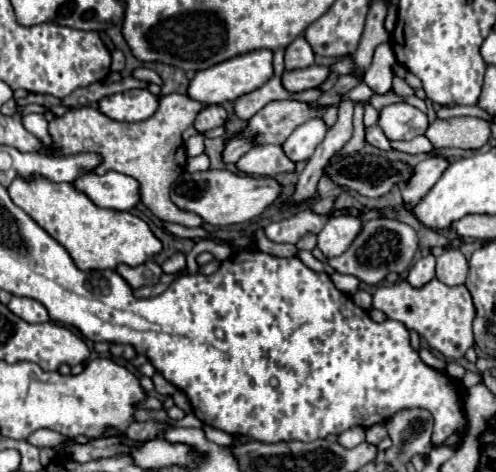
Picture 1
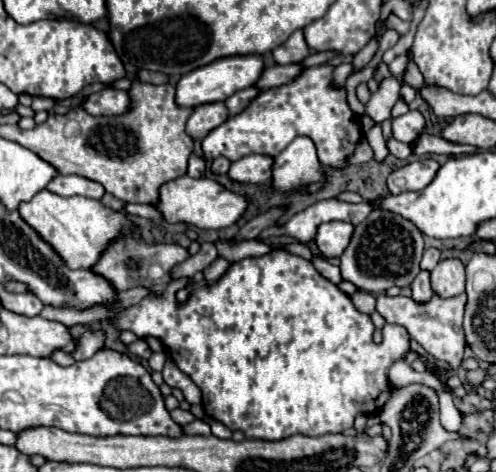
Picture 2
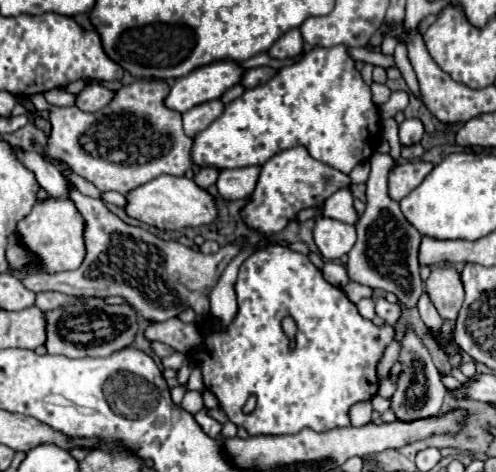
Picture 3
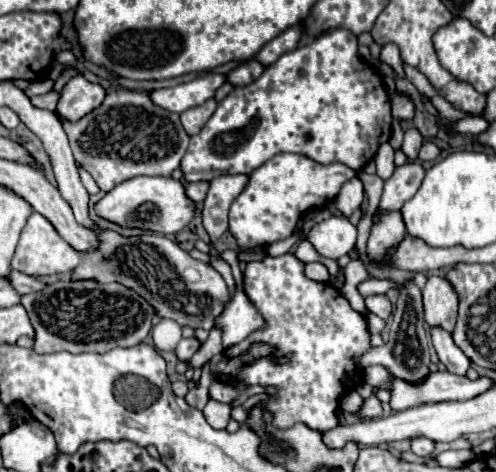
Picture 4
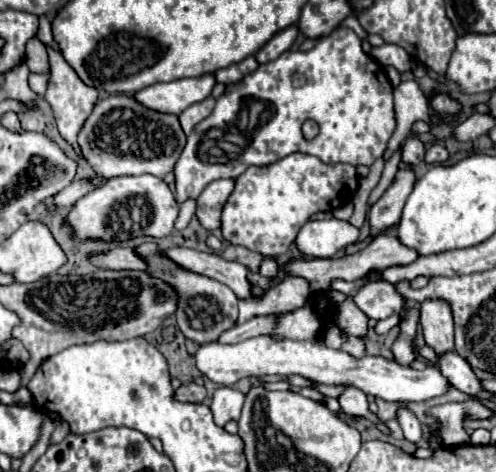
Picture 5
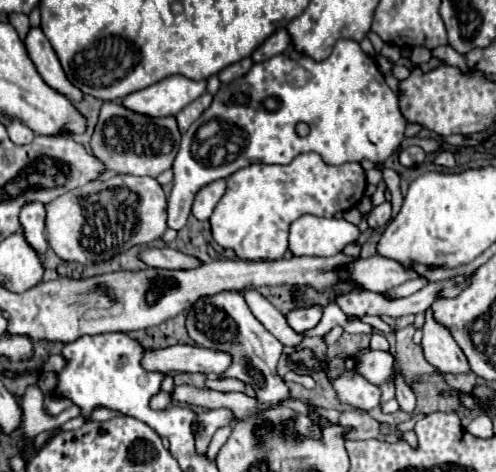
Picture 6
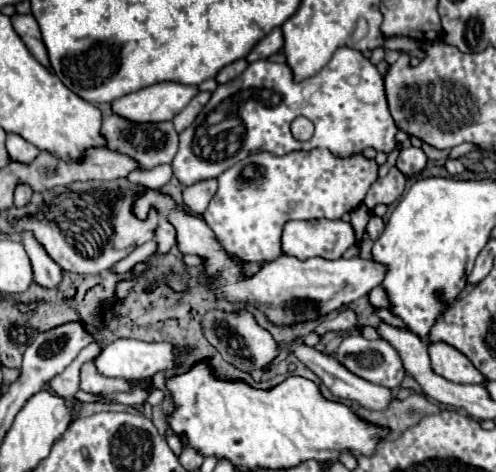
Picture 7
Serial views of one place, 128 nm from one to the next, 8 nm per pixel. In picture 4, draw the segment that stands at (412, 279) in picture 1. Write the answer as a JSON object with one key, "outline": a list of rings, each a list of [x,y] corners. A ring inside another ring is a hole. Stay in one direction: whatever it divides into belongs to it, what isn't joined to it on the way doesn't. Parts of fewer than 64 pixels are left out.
{"outline":[[[432,328],[432,344],[436,348],[438,360],[446,366],[448,372],[462,376],[466,374],[466,370],[470,368],[470,360],[452,342],[452,336],[448,332],[444,332],[442,328]]]}

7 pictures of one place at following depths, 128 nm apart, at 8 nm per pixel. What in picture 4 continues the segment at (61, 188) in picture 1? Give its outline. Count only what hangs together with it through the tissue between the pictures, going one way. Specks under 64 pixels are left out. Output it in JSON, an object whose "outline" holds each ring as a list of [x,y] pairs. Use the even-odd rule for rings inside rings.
{"outline":[[[32,212],[20,234],[20,242],[12,258],[12,268],[28,276],[48,276],[48,274],[74,270],[78,264],[80,264],[80,254],[58,236],[58,232],[52,228],[52,224],[44,216],[40,216],[38,212]]]}

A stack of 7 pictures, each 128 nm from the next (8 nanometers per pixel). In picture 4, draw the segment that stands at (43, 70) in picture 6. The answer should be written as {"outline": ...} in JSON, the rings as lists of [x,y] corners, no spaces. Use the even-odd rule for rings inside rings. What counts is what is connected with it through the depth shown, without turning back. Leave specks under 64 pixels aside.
{"outline":[[[74,76],[60,90],[60,100],[54,112],[64,122],[78,122],[88,112],[98,108],[104,96],[106,92],[102,86],[88,82],[84,76]],[[76,162],[76,166],[78,166],[78,172],[80,172],[80,180],[82,180],[82,184],[84,184],[84,188],[90,192],[90,194],[96,194],[98,192],[98,184],[94,182],[94,178],[82,168],[82,164],[80,162]]]}

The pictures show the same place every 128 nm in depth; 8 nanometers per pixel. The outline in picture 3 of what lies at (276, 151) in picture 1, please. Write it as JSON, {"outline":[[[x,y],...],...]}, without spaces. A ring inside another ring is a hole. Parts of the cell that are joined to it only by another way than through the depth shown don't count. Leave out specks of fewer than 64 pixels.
{"outline":[[[248,166],[248,168],[236,168],[236,170],[220,170],[216,188],[218,194],[228,200],[242,200],[252,194],[256,182],[258,182],[260,168],[258,166]]]}

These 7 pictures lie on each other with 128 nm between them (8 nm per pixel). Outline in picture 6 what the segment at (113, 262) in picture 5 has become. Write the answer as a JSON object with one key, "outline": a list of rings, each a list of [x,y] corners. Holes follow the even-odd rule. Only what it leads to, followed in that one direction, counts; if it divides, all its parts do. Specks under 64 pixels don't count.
{"outline":[[[150,248],[140,252],[140,258],[152,266],[152,268],[168,268],[168,270],[180,270],[180,268],[196,268],[200,262],[192,256],[186,256],[172,248]],[[248,290],[244,294],[252,314],[264,324],[264,328],[268,332],[272,332],[284,346],[288,348],[300,348],[304,336],[300,332],[296,332],[284,318],[284,314],[280,314],[266,298],[262,298],[256,290]]]}

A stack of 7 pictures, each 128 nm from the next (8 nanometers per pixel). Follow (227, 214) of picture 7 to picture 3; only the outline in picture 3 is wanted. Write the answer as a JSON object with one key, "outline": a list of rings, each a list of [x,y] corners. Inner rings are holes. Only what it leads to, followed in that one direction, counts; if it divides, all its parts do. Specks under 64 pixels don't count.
{"outline":[[[290,148],[284,152],[274,154],[262,168],[260,168],[260,178],[258,184],[248,200],[248,204],[240,210],[242,222],[260,232],[260,234],[278,234],[282,232],[288,222],[294,220],[294,216],[308,206],[316,206],[322,204],[328,196],[332,196],[336,190],[350,186],[350,176],[324,164],[314,160],[306,148]]]}

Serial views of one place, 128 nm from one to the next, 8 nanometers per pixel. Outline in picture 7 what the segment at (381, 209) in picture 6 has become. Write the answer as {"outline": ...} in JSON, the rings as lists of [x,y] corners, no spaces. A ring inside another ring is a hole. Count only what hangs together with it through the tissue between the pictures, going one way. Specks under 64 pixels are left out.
{"outline":[[[372,216],[372,218],[370,218],[370,222],[368,222],[368,226],[366,226],[366,232],[368,232],[370,240],[378,240],[378,238],[380,238],[380,234],[384,232],[384,228],[386,228],[384,220],[382,220],[382,218],[378,218],[378,216]]]}

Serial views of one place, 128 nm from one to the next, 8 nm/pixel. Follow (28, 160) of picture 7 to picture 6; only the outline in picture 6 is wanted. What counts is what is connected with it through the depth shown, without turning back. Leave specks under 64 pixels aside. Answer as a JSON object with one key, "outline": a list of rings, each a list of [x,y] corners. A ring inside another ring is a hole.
{"outline":[[[10,122],[10,124],[6,126],[6,130],[8,130],[10,140],[12,140],[14,144],[18,144],[18,146],[30,144],[30,142],[34,140],[34,136],[36,136],[28,126],[24,126],[24,124],[20,124],[20,122]]]}

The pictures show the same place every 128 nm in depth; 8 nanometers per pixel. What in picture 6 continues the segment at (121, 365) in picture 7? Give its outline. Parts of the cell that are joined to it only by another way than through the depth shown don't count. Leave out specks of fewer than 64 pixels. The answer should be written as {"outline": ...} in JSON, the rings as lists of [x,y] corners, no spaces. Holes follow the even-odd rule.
{"outline":[[[176,344],[166,348],[144,348],[142,366],[148,372],[204,372],[220,374],[230,366],[230,356],[226,352],[214,352],[202,346]]]}

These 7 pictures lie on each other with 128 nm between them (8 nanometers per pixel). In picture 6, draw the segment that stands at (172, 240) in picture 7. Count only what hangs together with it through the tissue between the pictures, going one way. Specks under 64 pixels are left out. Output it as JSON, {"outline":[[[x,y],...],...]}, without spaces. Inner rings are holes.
{"outline":[[[338,40],[332,54],[322,60],[314,62],[308,56],[302,56],[300,60],[290,60],[284,54],[272,56],[264,62],[258,62],[250,68],[248,74],[242,78],[222,84],[216,92],[212,104],[204,114],[188,128],[188,132],[182,136],[182,144],[178,150],[178,156],[174,160],[174,188],[168,198],[168,228],[182,230],[186,224],[186,218],[192,208],[194,194],[220,178],[228,178],[232,172],[252,164],[252,162],[264,162],[264,164],[288,164],[294,156],[304,152],[316,152],[324,158],[328,164],[346,164],[346,162],[360,162],[360,160],[372,160],[384,162],[404,140],[404,128],[406,120],[400,114],[396,92],[388,88],[384,82],[378,64],[366,56],[360,50],[360,44],[354,40]],[[296,68],[304,70],[304,84],[292,82],[292,72]],[[216,120],[220,124],[220,132],[216,132],[212,138],[198,142],[196,130],[204,126],[206,122]],[[298,122],[306,122],[310,126],[310,134],[306,138],[300,138],[294,132],[294,126]]]}

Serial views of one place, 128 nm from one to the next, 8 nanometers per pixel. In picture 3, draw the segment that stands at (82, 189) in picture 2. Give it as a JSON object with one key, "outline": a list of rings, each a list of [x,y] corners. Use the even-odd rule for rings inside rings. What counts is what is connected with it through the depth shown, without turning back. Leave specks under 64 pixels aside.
{"outline":[[[14,146],[12,152],[16,154],[16,158],[30,170],[36,174],[38,184],[56,198],[62,198],[64,194],[68,194],[68,182],[64,180],[58,164],[52,164],[50,160],[42,158],[42,154],[38,154],[36,150],[24,150],[20,146]]]}

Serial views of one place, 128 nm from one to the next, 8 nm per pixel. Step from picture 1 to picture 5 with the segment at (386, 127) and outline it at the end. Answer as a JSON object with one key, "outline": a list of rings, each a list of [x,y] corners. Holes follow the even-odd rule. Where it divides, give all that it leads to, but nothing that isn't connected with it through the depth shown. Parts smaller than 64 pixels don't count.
{"outline":[[[410,136],[402,146],[402,162],[410,164],[410,166],[416,166],[424,160],[424,152],[426,152],[424,144],[416,136]]]}

